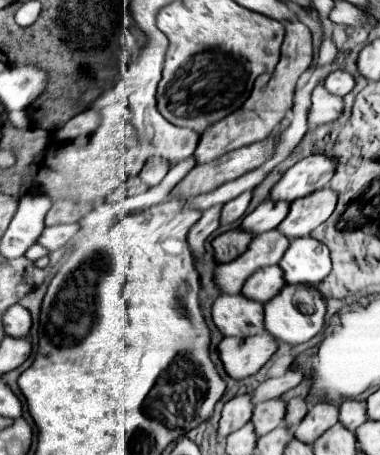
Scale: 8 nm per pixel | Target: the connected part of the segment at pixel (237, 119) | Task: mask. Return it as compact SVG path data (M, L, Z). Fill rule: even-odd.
M300 21L286 23L286 37L282 43L282 55L280 55L276 69L272 73L264 73L256 79L250 97L238 111L234 111L234 115L228 115L226 119L222 119L222 123L216 123L214 127L210 127L210 131L206 131L206 135L200 137L198 151L194 153L198 157L198 163L218 159L228 151L234 151L244 145L266 139L276 129L276 125L286 117L286 113L292 109L296 81L312 63L312 53L314 53L314 49L312 49L310 29L306 25L302 25Z

